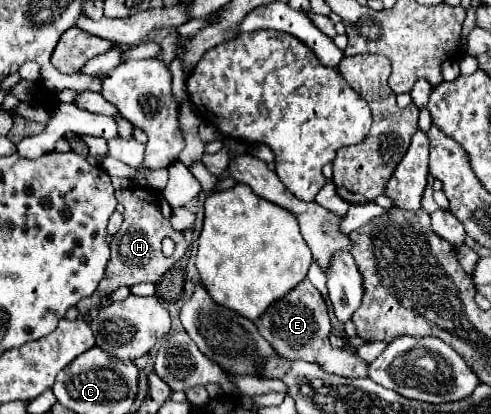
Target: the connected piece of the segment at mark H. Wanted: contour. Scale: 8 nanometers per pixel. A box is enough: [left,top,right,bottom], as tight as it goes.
[75,187,187,315]

